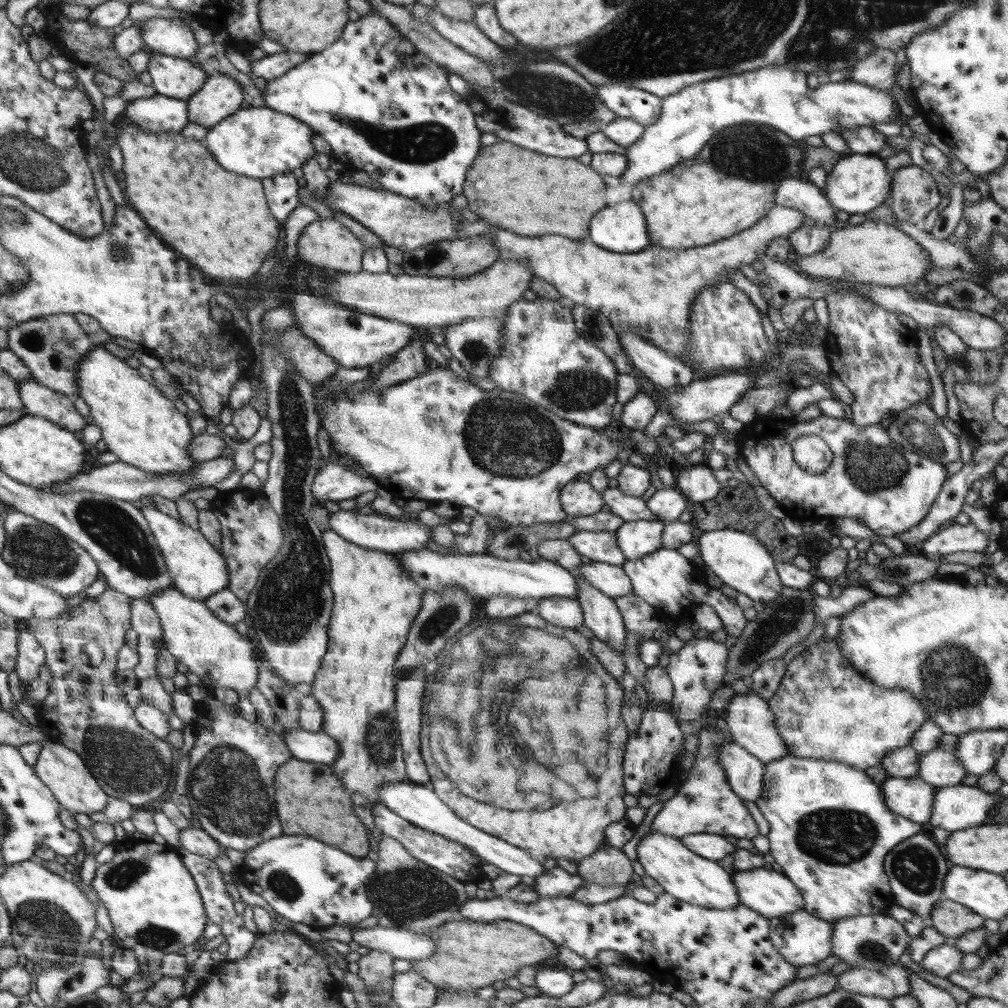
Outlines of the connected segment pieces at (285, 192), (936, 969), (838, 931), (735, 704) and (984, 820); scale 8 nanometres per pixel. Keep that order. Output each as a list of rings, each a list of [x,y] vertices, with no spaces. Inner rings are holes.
[[[282,173],[275,177],[264,178],[261,182],[264,184],[265,195],[269,199],[269,207],[273,211],[274,218],[285,226],[290,212],[300,204],[296,178],[292,173]]]
[[[951,940],[929,950],[919,962],[919,965],[928,972],[940,978],[947,978],[955,970],[962,969],[964,952],[958,950]]]
[[[873,914],[864,916],[851,916],[835,920],[831,934],[831,955],[837,956],[841,962],[851,964],[854,969],[863,968],[864,970],[880,970],[885,966],[899,965],[899,958],[907,952],[907,947],[911,937],[906,933],[904,926],[896,919],[885,914]]]
[[[756,693],[736,694],[726,709],[725,732],[729,733],[731,740],[745,748],[750,754],[765,763],[778,760],[780,757],[790,755],[778,729],[774,726],[774,713],[769,709],[765,699]]]
[[[960,782],[954,786],[937,787],[934,791],[934,808],[928,822],[928,829],[944,828],[951,833],[956,830],[962,830],[968,827],[978,825],[990,825],[993,822],[991,818],[995,813],[995,808],[1004,800],[1006,796],[997,792],[986,792],[977,785],[964,785]]]

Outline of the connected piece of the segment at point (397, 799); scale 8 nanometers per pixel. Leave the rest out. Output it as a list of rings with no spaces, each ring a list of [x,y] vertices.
[[[409,780],[402,782],[387,782],[379,788],[380,803],[396,811],[402,818],[409,819],[416,826],[424,830],[430,830],[436,834],[448,838],[450,841],[459,842],[462,846],[469,847],[480,858],[486,859],[486,862],[494,864],[510,874],[538,876],[547,873],[543,867],[543,862],[532,858],[524,849],[516,848],[513,844],[492,836],[471,824],[468,824],[463,818],[460,818],[452,811],[434,792],[431,783],[426,785],[412,783]]]

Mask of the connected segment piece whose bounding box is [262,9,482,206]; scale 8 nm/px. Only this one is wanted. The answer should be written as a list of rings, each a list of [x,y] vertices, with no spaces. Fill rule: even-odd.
[[[373,9],[357,21],[350,21],[345,26],[341,36],[342,38],[334,42],[329,49],[314,53],[306,62],[298,64],[296,68],[290,70],[286,75],[268,81],[265,90],[262,91],[262,100],[264,100],[266,107],[271,110],[281,111],[283,114],[292,115],[293,118],[301,120],[301,122],[312,127],[317,134],[330,144],[331,154],[335,158],[352,171],[364,170],[364,172],[368,172],[370,179],[380,183],[384,190],[401,194],[408,198],[416,198],[423,206],[444,204],[445,202],[450,202],[456,196],[460,196],[463,193],[472,162],[478,156],[482,144],[480,143],[480,129],[477,127],[477,118],[470,106],[466,106],[466,102],[462,102],[462,98],[448,86],[446,70],[440,68],[434,60],[428,59],[426,55],[416,50],[414,44],[404,38],[403,34],[393,27],[388,18],[384,18]]]

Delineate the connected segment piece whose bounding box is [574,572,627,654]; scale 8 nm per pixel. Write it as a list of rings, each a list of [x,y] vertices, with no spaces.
[[[574,572],[578,585],[577,602],[584,611],[584,624],[594,633],[594,637],[604,641],[610,648],[623,654],[627,629],[622,615],[615,604],[615,598],[592,587],[580,572]]]

